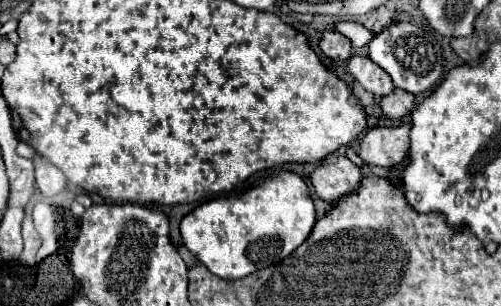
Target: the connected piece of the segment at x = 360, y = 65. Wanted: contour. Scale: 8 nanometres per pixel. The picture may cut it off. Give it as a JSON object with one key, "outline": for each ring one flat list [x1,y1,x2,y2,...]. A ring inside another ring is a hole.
{"outline":[[353,55,347,61,345,69,353,79,357,79,375,97,389,95,395,89,393,83,391,83,391,77,387,77,387,73,383,73,383,69,379,69,379,65,375,65,369,57]]}

